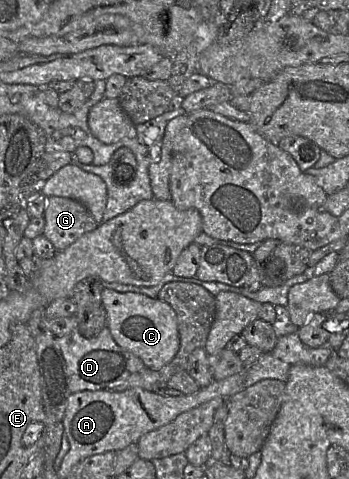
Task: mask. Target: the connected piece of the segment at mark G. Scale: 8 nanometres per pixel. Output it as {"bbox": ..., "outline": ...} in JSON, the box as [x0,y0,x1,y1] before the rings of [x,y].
{"bbox":[44,196,98,251],"outline":[[[52,196],[47,198],[44,211],[44,235],[58,251],[62,251],[74,243],[83,234],[91,232],[98,227],[91,212],[79,201],[68,197]]]}

